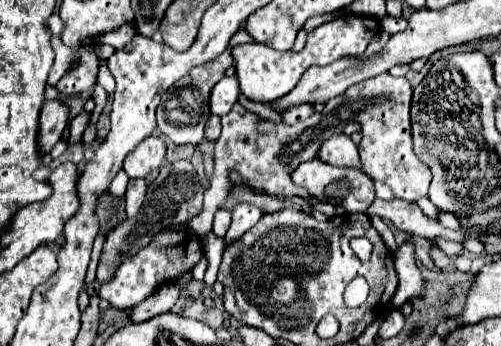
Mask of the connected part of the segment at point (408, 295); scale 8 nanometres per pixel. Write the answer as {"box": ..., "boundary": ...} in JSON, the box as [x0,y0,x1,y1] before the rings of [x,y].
{"box":[392,242,426,308],"boundary":[[[410,242],[402,244],[394,254],[394,264],[398,272],[398,290],[392,296],[392,306],[398,308],[400,304],[412,302],[414,298],[424,298],[426,292],[426,280],[422,278],[414,254],[410,250]]]}

